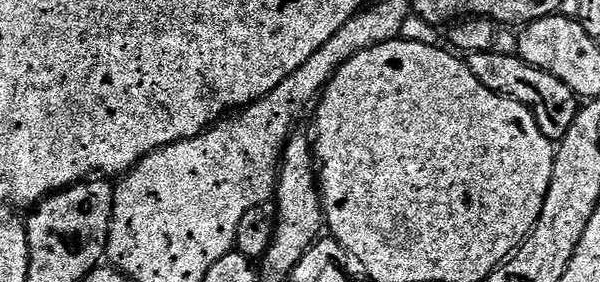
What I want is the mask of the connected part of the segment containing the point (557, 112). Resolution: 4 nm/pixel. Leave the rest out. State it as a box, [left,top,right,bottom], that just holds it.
[465,49,581,141]

